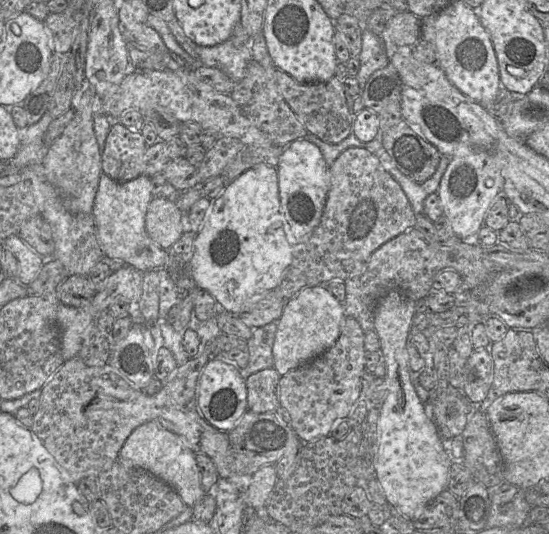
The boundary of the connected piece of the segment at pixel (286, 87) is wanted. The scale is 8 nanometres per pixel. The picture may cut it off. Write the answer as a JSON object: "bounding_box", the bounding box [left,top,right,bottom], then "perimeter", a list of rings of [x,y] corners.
{"bounding_box":[275,68,354,144],"perimeter":[[[278,68],[275,77],[282,96],[308,133],[330,144],[338,144],[352,133],[354,116],[347,106],[344,85],[337,78],[326,82],[302,83]]]}

